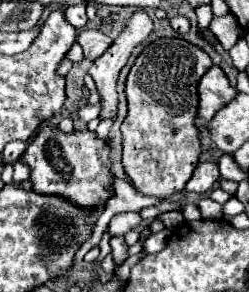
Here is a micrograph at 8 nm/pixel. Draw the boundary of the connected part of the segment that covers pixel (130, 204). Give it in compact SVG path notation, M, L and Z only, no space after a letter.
M113 177L112 185L116 196L107 201L105 210L98 218L90 239L75 254L74 265L84 259L84 255L93 247L98 246L104 231L108 228L111 218L122 212L139 212L145 207L158 205L162 199L144 196L126 180Z

